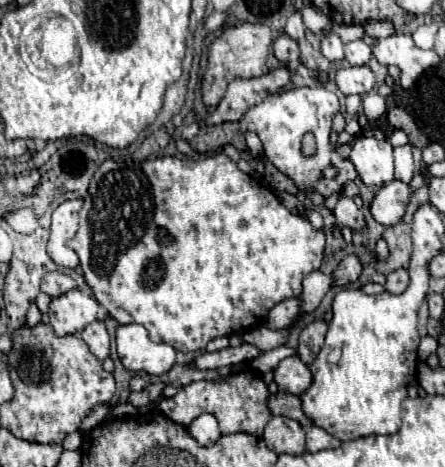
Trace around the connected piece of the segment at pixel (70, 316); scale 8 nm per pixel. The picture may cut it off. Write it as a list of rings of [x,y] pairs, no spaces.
[[[75,288],[51,298],[49,324],[53,326],[57,336],[75,334],[97,318],[97,310],[97,300],[93,296],[85,296],[81,290]]]

